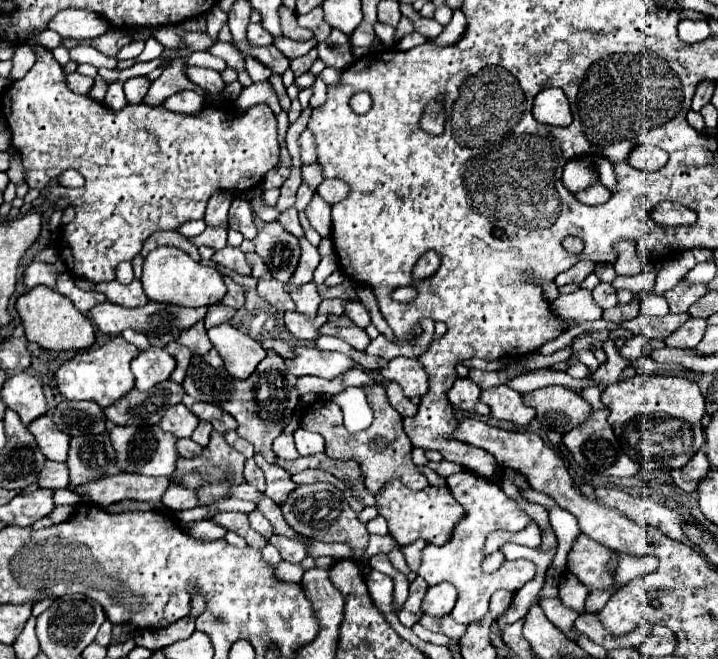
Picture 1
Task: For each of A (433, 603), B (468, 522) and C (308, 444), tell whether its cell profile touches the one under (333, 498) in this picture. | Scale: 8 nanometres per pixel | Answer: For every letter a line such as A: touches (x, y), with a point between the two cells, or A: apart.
A: apart
B: apart
C: apart

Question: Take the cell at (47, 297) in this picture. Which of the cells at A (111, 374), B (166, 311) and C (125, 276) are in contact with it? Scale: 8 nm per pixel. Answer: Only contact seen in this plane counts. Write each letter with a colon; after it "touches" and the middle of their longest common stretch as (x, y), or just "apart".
A: touches (85, 349)
B: touches (91, 321)
C: apart

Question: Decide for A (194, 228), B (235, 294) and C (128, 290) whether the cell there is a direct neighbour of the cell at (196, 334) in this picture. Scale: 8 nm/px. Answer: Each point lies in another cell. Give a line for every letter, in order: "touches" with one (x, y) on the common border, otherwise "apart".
A: apart
B: apart
C: apart

